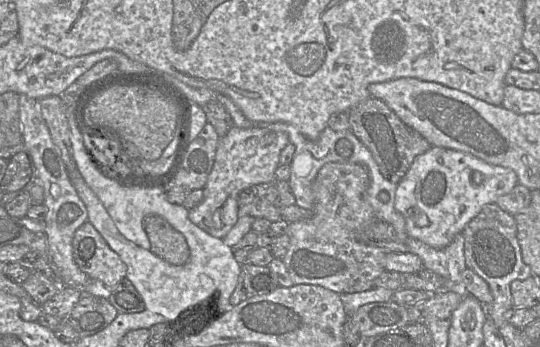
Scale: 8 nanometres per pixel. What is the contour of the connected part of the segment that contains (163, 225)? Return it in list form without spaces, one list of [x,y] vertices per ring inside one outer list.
[[[149,214],[143,218],[150,251],[171,265],[184,265],[190,258],[190,249],[184,235],[164,217]]]

